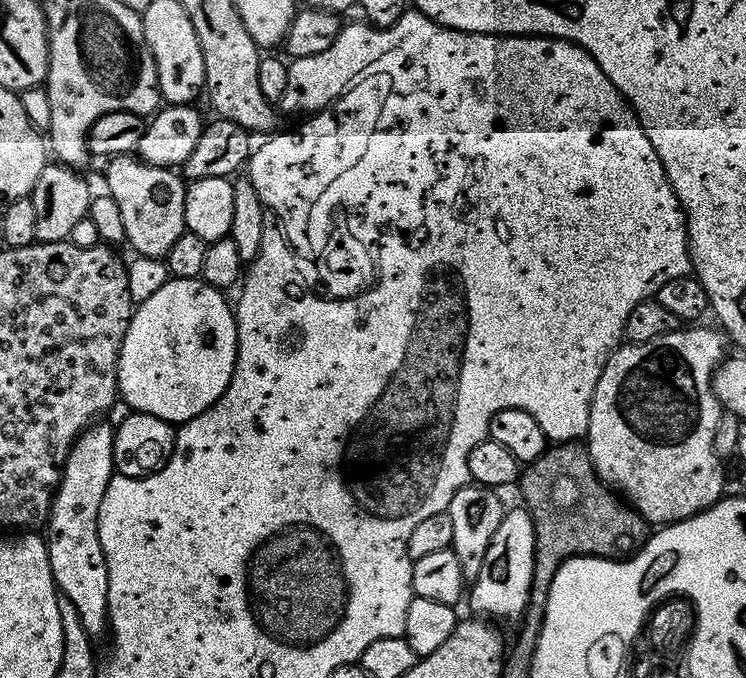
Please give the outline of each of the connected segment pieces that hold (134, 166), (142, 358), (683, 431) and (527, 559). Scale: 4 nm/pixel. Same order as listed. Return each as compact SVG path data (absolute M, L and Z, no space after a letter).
M132 154L111 157L107 164L106 192L114 198L114 202L118 202L118 210L122 210L127 247L132 247L131 251L137 256L167 257L170 246L174 246L174 242L178 242L178 238L186 231L185 181L173 169L150 166Z
M170 278L165 284L158 286L158 290L154 290L154 294L150 294L150 298L146 298L146 302L135 305L128 323L128 329L122 338L122 346L118 354L118 366L116 367L118 396L121 401L125 400L129 404L127 406L129 409L154 414L173 426L179 426L188 420L193 420L198 414L202 414L207 408L214 406L214 402L218 402L218 398L222 398L226 386L230 386L230 378L236 369L236 314L233 305L224 301L224 296L225 293L221 289L210 286L203 278L195 280Z
M681 326L676 331L670 334L662 334L662 338L654 338L654 342L642 342L641 344L629 344L627 342L621 343L620 347L616 348L610 354L610 358L606 362L606 366L601 370L600 377L596 383L596 389L592 395L590 402L590 414L588 415L588 435L586 437L586 447L588 449L588 457L592 459L592 465L596 471L596 475L608 485L609 488L615 490L631 507L636 509L636 515L641 516L643 520L647 520L649 525L663 526L665 524L672 524L676 520L688 520L694 514L698 514L702 510L706 510L711 504L716 503L725 495L724 492L724 468L722 465L722 457L714 450L714 429L718 426L718 418L722 411L718 398L712 393L712 375L716 373L716 369L720 366L720 361L725 359L726 351L724 352L724 340L726 344L726 336L723 331L712 328L700 328L704 326Z
M523 506L509 507L505 511L502 522L498 522L498 530L494 530L494 538L490 538L490 546L486 550L486 558L482 558L478 578L471 581L466 604L468 600L469 606L476 611L473 613L484 618L495 618L497 621L518 619L523 612L525 615L530 604L533 570L534 522L532 516Z

